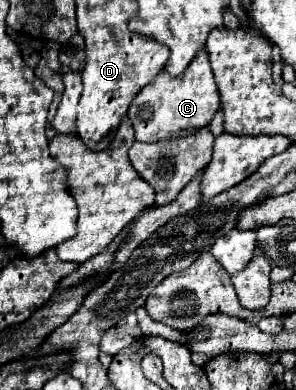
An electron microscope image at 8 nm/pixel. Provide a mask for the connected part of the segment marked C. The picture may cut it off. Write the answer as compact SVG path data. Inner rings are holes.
M200 51L182 77L174 79L166 71L162 71L150 85L146 85L134 97L128 111L128 119L134 125L136 141L156 143L168 137L178 137L184 129L198 131L202 127L208 127L218 109L220 109L220 95L214 81L214 73L210 69L208 53Z

